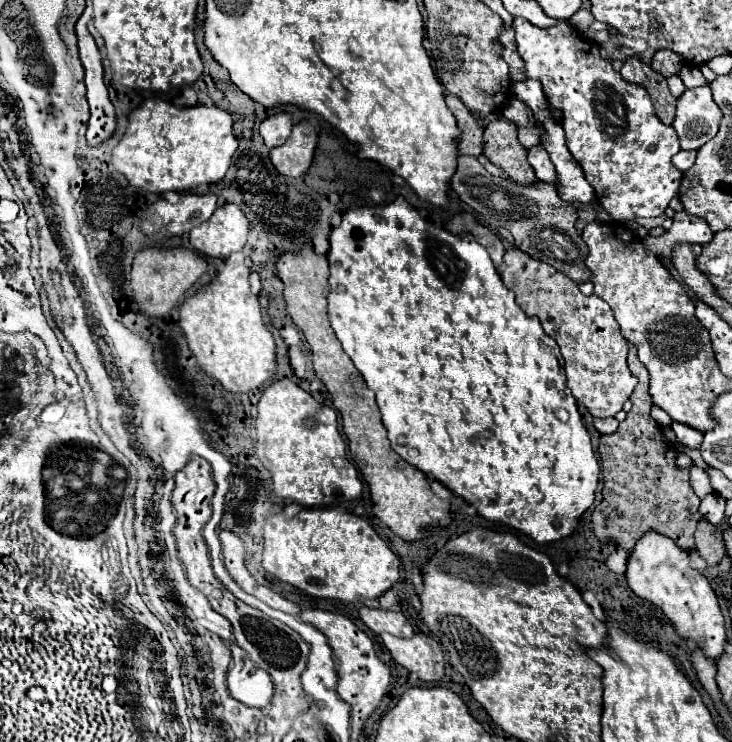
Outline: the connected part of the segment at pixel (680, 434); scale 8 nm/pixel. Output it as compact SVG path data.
M675 422L671 424L671 428L683 446L687 446L687 448L699 448L701 446L701 440L703 440L701 432L695 432L693 428L687 428L685 424L675 424Z

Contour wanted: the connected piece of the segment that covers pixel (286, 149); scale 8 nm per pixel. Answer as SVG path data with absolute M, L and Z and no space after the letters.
M299 122L287 144L273 148L271 150L271 162L275 166L275 170L283 176L291 176L291 178L301 178L305 176L305 172L311 166L313 160L313 152L317 146L317 138L319 134L313 130L313 126L309 122Z

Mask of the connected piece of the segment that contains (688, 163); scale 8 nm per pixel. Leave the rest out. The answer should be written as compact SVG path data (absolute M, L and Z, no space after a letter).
M685 150L677 152L677 154L671 158L671 164L673 164L677 170L681 170L681 172L689 170L689 168L693 166L693 162L695 162L695 152L685 152Z

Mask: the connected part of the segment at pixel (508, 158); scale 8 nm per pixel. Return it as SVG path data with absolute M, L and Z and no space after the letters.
M489 122L485 130L483 154L517 184L533 184L535 172L527 162L527 150L517 140L517 128L511 122Z

